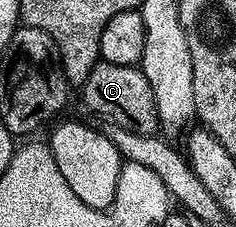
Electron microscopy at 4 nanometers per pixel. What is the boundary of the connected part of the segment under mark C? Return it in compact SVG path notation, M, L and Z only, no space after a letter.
M100 62L81 85L81 92L83 92L83 100L87 103L88 110L104 116L107 120L112 120L110 123L114 127L133 130L133 134L146 136L154 136L160 131L155 95L145 74L138 67Z

